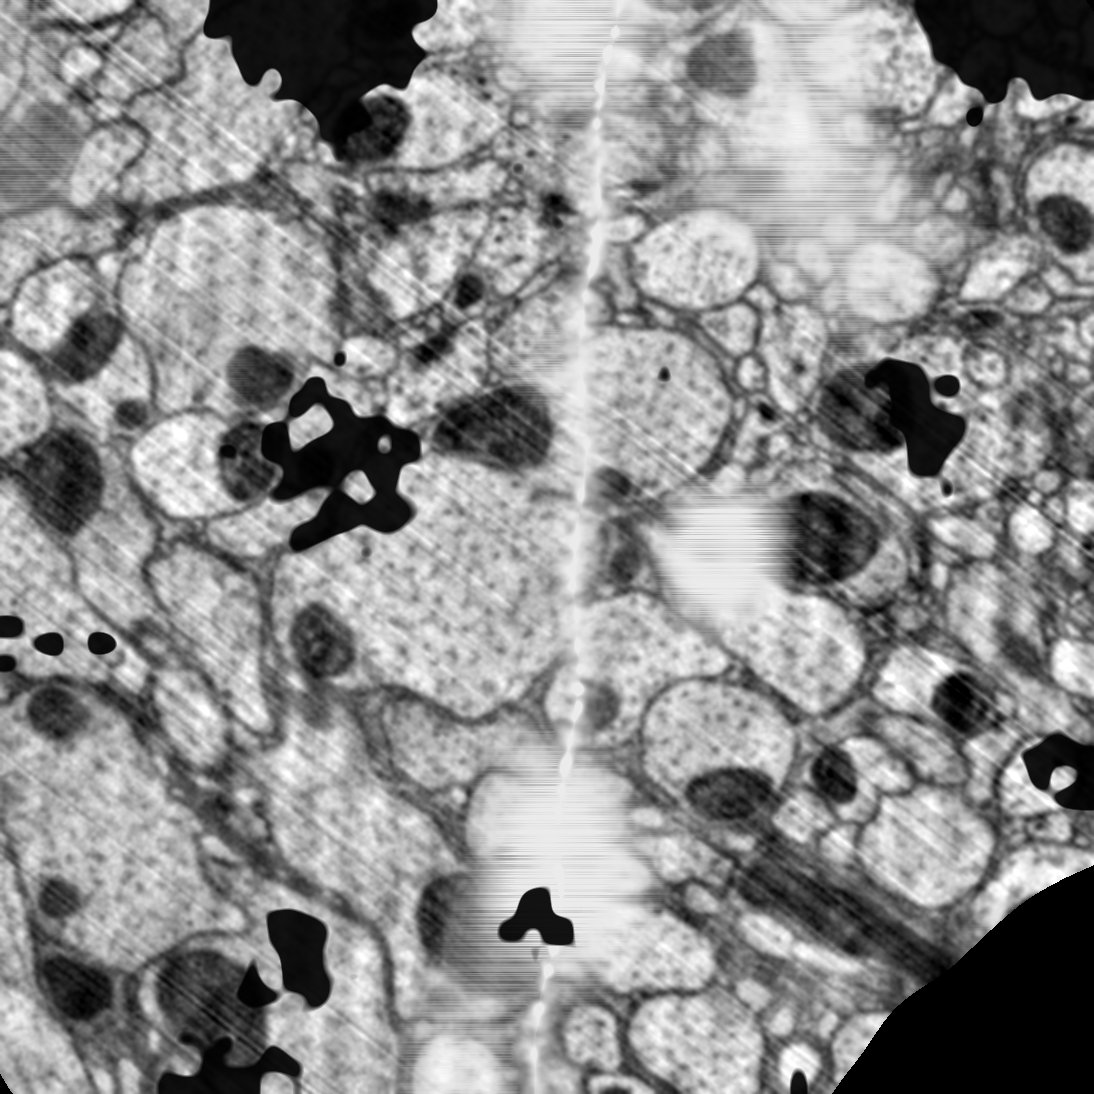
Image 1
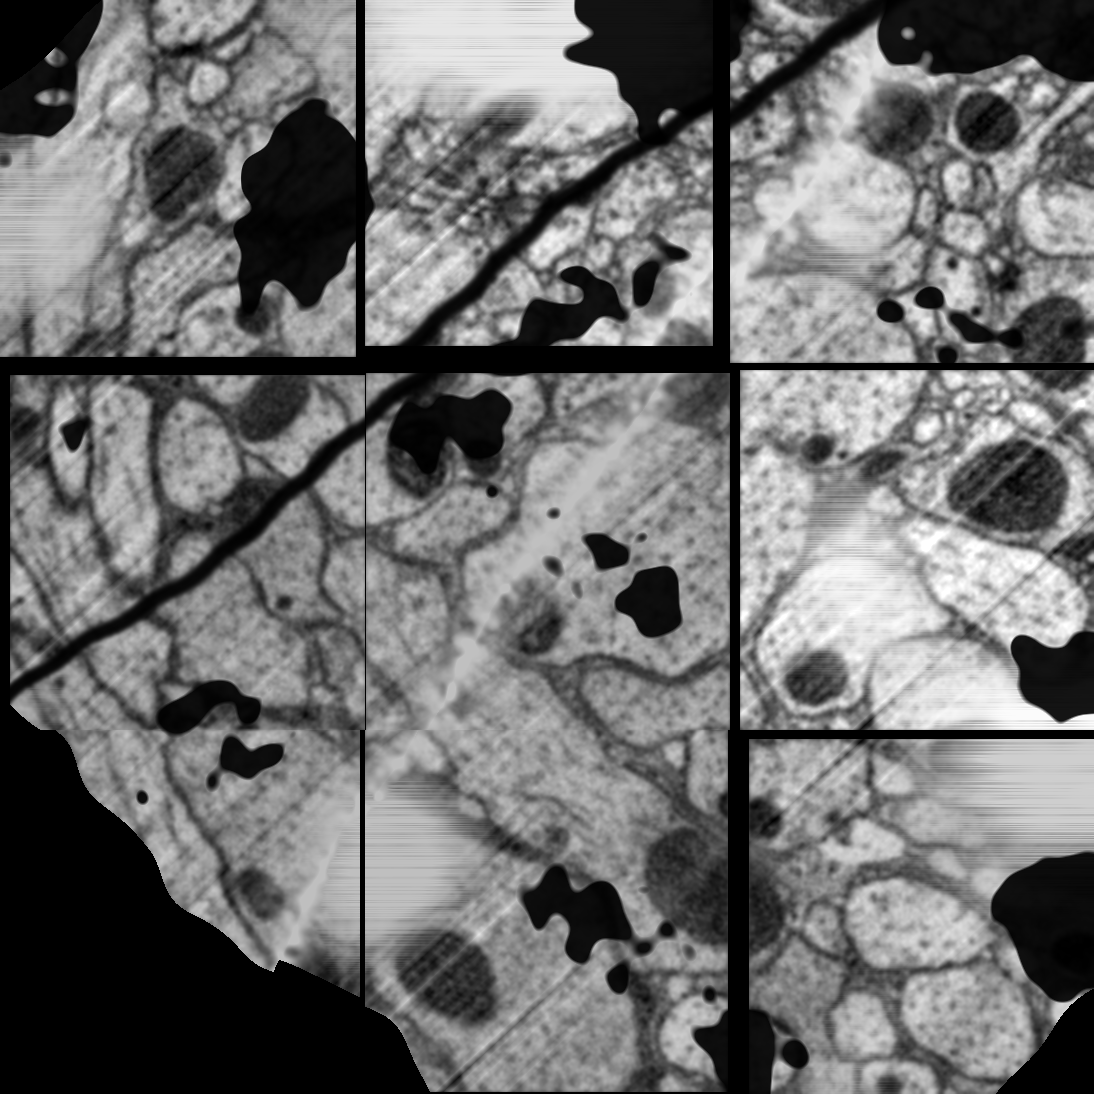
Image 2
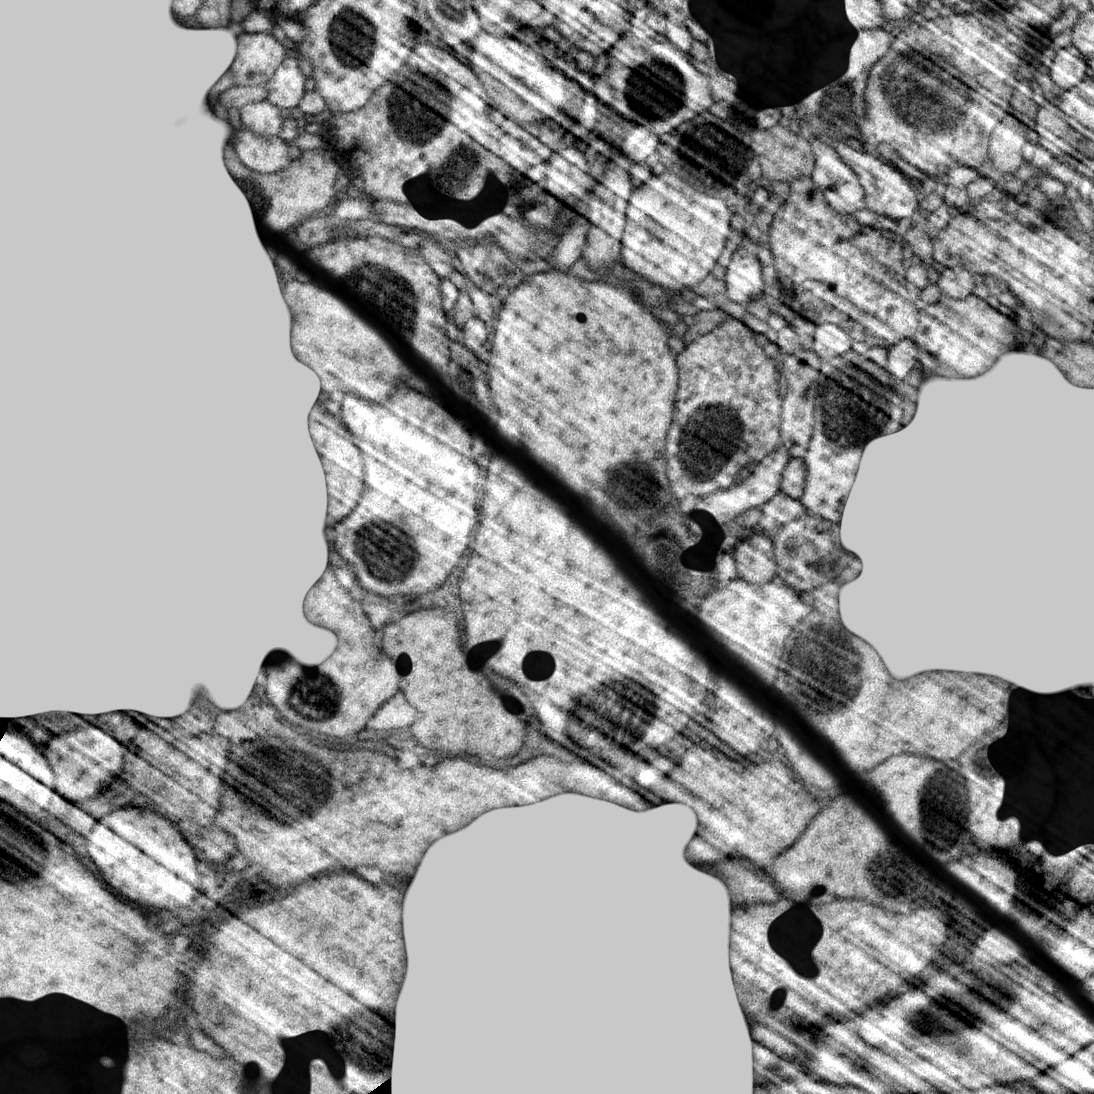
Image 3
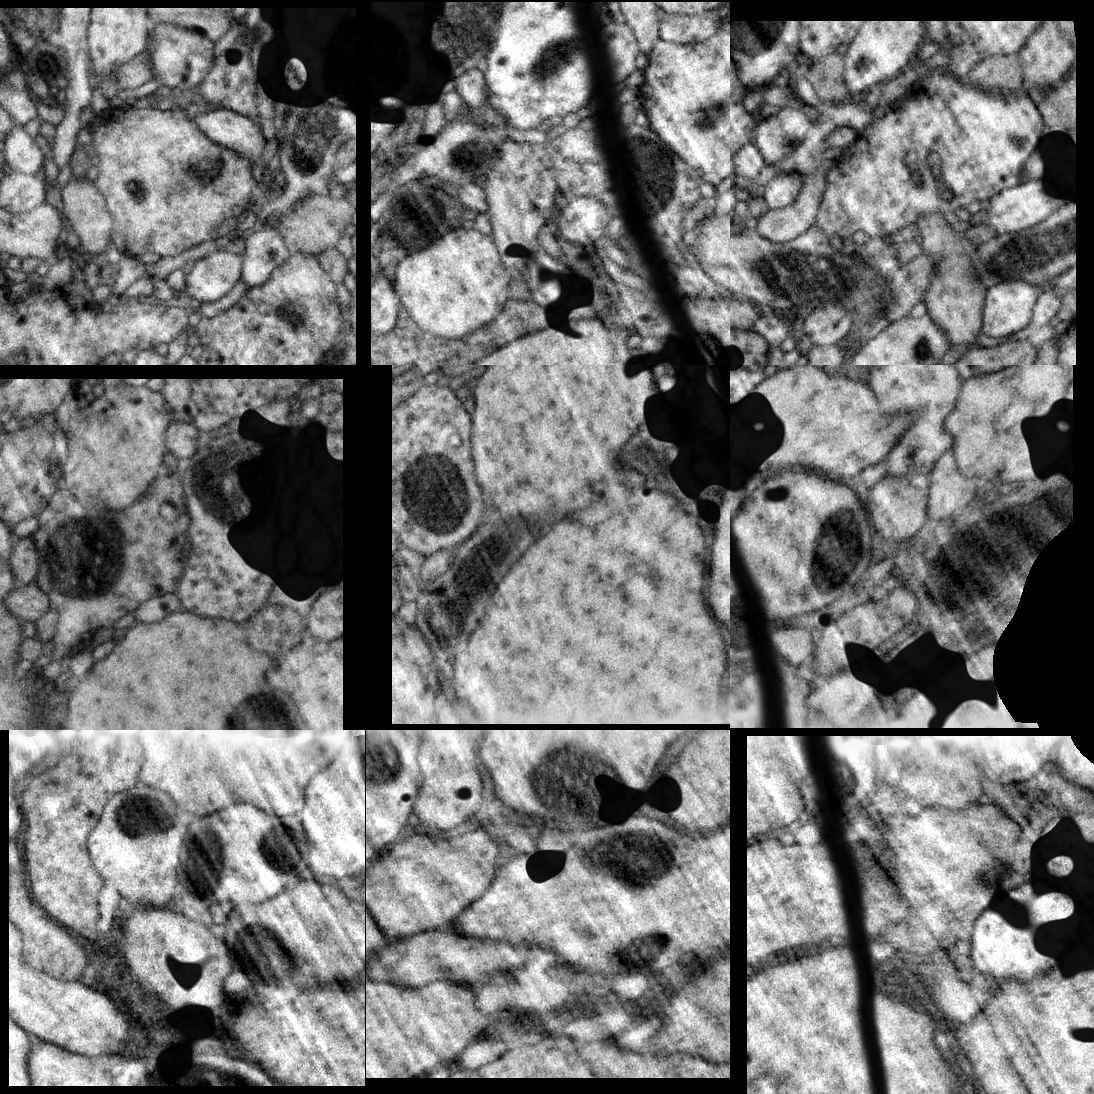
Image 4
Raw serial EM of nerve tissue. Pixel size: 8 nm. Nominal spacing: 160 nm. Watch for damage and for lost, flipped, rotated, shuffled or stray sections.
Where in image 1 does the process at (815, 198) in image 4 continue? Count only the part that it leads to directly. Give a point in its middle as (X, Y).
(976, 541)

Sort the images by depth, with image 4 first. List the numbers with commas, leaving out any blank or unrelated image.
4, 3, 2, 1

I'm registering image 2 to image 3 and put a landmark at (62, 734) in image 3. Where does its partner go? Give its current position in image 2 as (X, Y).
(897, 1039)

